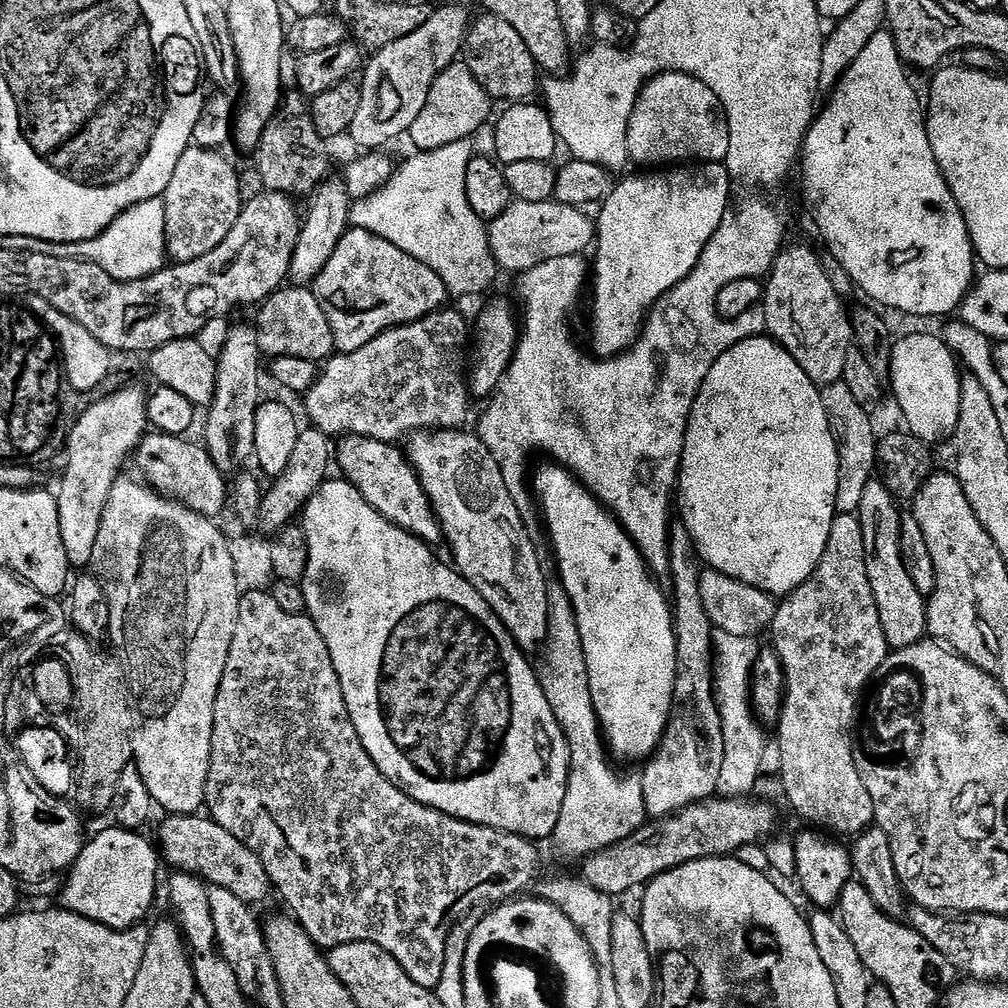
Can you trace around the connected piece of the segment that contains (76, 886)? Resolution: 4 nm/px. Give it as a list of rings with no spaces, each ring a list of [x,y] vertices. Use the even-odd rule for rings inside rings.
[[[111,826],[89,839],[62,884],[63,907],[69,912],[96,920],[115,932],[125,932],[145,923],[156,900],[156,879],[160,876],[161,857],[151,840],[139,831]]]

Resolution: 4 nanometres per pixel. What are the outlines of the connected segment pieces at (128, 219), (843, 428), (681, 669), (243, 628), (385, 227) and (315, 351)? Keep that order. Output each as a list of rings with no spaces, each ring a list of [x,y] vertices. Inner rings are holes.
[[[163,199],[147,200],[130,210],[126,210],[106,230],[81,244],[51,244],[38,238],[7,236],[2,241],[6,250],[50,254],[58,258],[75,256],[78,260],[89,260],[115,280],[141,280],[165,267],[168,247],[166,246],[166,206]]]
[[[843,379],[825,384],[820,388],[822,406],[826,406],[828,421],[836,436],[838,446],[838,494],[836,510],[840,514],[859,513],[862,494],[866,486],[874,479],[876,466],[876,442],[878,431],[872,425],[870,412],[858,406],[857,399]]]
[[[673,523],[668,533],[667,575],[672,576],[670,604],[672,629],[676,632],[674,694],[660,745],[643,765],[644,776],[639,777],[644,810],[652,818],[672,816],[686,806],[713,799],[724,772],[724,759],[727,761],[730,756],[724,741],[724,720],[714,693],[714,627],[702,606],[701,571],[690,534],[683,524]]]
[[[267,591],[246,592],[240,598],[234,642],[230,642],[226,670],[222,674],[218,698],[214,702],[212,761],[204,791],[204,802],[207,815],[216,820],[222,830],[230,830],[230,834],[234,834],[238,842],[250,846],[250,850],[254,850],[254,854],[262,858],[262,866],[266,866],[266,874],[272,879],[273,889],[278,896],[280,892],[281,898],[288,903],[287,911],[302,925],[306,934],[310,934],[310,938],[321,950],[331,950],[350,942],[374,942],[382,946],[382,950],[389,952],[398,962],[398,966],[402,966],[402,970],[406,970],[406,974],[410,974],[410,978],[418,982],[418,986],[433,990],[442,979],[446,938],[457,920],[465,916],[471,908],[495,906],[527,893],[524,891],[532,883],[537,883],[536,875],[540,872],[540,852],[536,849],[539,847],[533,841],[493,828],[483,828],[422,806],[381,774],[378,766],[374,766],[370,754],[366,754],[358,738],[358,730],[354,730],[354,722],[348,713],[346,698],[342,694],[342,686],[338,682],[338,674],[330,658],[330,650],[326,650],[326,642],[322,642],[318,626],[314,626],[314,622],[306,614],[296,615],[282,610]]]
[[[471,139],[450,142],[438,150],[421,150],[412,156],[404,165],[393,171],[389,180],[374,194],[355,201],[352,206],[351,227],[361,228],[370,234],[378,234],[378,238],[386,238],[398,250],[410,254],[410,258],[418,258],[446,286],[449,297],[480,296],[492,283],[496,276],[492,272],[480,272],[480,260],[476,256],[464,256],[464,216],[468,212],[466,202],[466,166],[472,161],[474,149]]]
[[[285,286],[280,291],[259,305],[260,317],[254,320],[256,337],[260,343],[261,353],[265,357],[275,358],[282,355],[293,355],[315,362],[324,362],[333,355],[334,334],[318,298],[308,286]]]

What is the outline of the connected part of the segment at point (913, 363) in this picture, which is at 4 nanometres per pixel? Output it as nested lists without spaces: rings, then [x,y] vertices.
[[[916,332],[913,336],[904,336],[892,345],[892,374],[890,385],[896,395],[896,404],[904,415],[907,431],[923,440],[929,446],[936,446],[939,440],[947,441],[955,433],[958,426],[958,402],[960,401],[960,378],[962,372],[952,352],[940,339],[939,335],[927,336],[924,332]]]

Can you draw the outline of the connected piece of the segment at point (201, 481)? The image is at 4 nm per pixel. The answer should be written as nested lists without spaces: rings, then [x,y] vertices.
[[[148,434],[134,452],[134,460],[140,467],[139,475],[151,487],[169,500],[176,500],[190,510],[209,518],[219,517],[219,512],[229,507],[230,484],[225,473],[214,466],[207,448],[203,444],[190,445],[182,436]]]

